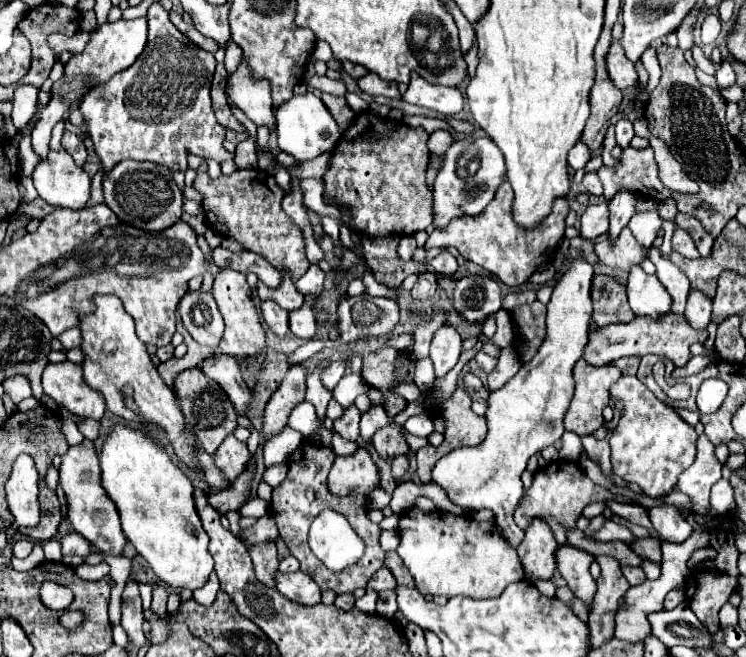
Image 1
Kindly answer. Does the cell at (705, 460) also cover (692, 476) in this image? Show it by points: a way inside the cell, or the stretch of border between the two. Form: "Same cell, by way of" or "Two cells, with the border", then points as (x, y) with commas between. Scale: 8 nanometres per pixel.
Same cell, by way of (700, 468)

